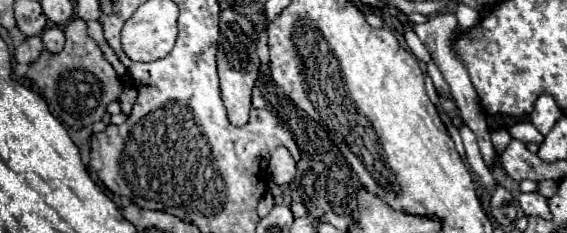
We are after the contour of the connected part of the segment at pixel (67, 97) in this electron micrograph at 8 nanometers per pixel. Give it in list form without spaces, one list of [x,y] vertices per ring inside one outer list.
[[[74,17],[70,23],[66,23],[64,35],[64,51],[56,55],[44,51],[40,59],[30,65],[28,79],[40,89],[42,97],[56,117],[60,117],[70,127],[86,127],[104,117],[106,105],[118,99],[122,85],[110,63],[104,59],[100,47],[88,35],[86,23],[82,19]]]

